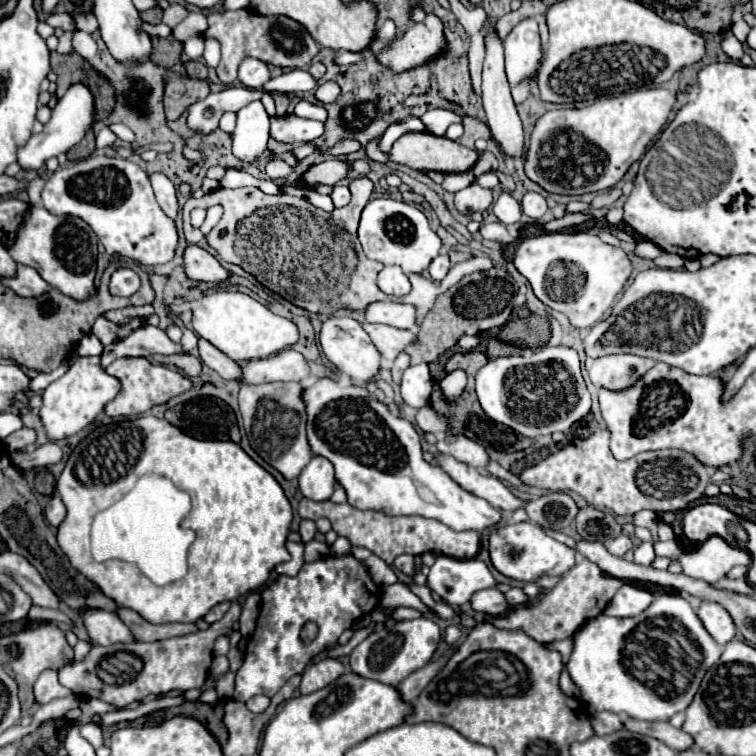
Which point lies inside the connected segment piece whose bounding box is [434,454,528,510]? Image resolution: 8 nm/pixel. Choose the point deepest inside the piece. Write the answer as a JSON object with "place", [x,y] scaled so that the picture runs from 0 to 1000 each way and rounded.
{"place":[653,649]}

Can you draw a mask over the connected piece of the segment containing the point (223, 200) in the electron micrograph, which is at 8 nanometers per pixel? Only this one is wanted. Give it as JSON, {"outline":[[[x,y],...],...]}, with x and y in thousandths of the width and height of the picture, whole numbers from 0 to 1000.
{"outline":[[[291,249],[262,265],[267,275],[283,270],[296,272],[296,286],[275,310],[275,323],[294,344],[315,349],[389,405],[410,415],[439,415],[452,407],[484,410],[497,397],[524,397],[500,384],[497,362],[505,349],[484,341],[471,312],[481,267],[468,288],[468,278],[429,280],[399,262],[357,259],[341,249]]]}

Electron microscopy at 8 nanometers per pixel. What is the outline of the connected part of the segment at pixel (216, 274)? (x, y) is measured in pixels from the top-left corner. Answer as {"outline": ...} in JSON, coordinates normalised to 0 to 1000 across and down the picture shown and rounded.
{"outline":[[[249,325],[243,333],[243,357],[246,365],[265,373],[280,373],[291,376],[302,370],[304,360],[270,328],[265,325]]]}

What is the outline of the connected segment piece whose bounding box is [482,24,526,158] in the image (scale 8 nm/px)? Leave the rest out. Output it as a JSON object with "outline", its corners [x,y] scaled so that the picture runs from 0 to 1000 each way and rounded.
{"outline":[[[651,32],[640,34],[643,42],[643,79],[640,79],[640,95],[638,95],[638,135],[640,135],[640,148],[643,148],[643,161],[651,172],[651,183],[659,188],[664,201],[672,209],[688,209],[696,204],[696,190],[693,190],[693,172],[688,153],[683,148],[683,140],[675,127],[675,111],[667,98],[667,61],[661,50],[653,45]]]}

